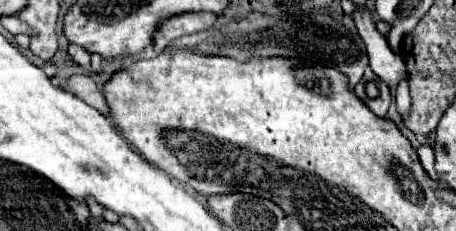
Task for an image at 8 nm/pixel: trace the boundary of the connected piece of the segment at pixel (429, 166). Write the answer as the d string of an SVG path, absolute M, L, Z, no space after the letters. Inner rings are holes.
M420 146L418 148L418 158L420 158L424 170L428 172L428 176L432 176L434 180L438 180L438 174L434 170L434 152L432 152L432 148L430 146Z

